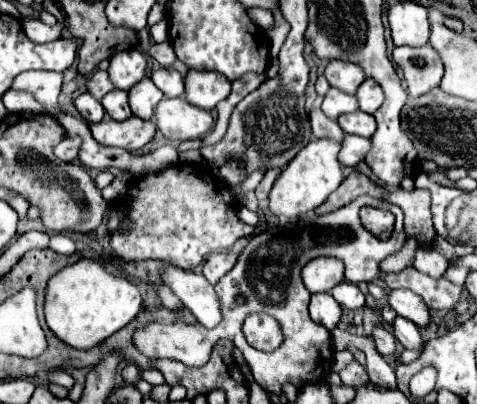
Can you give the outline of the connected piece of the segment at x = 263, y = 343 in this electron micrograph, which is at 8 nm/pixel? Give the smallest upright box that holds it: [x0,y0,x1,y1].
[244,312,282,352]

